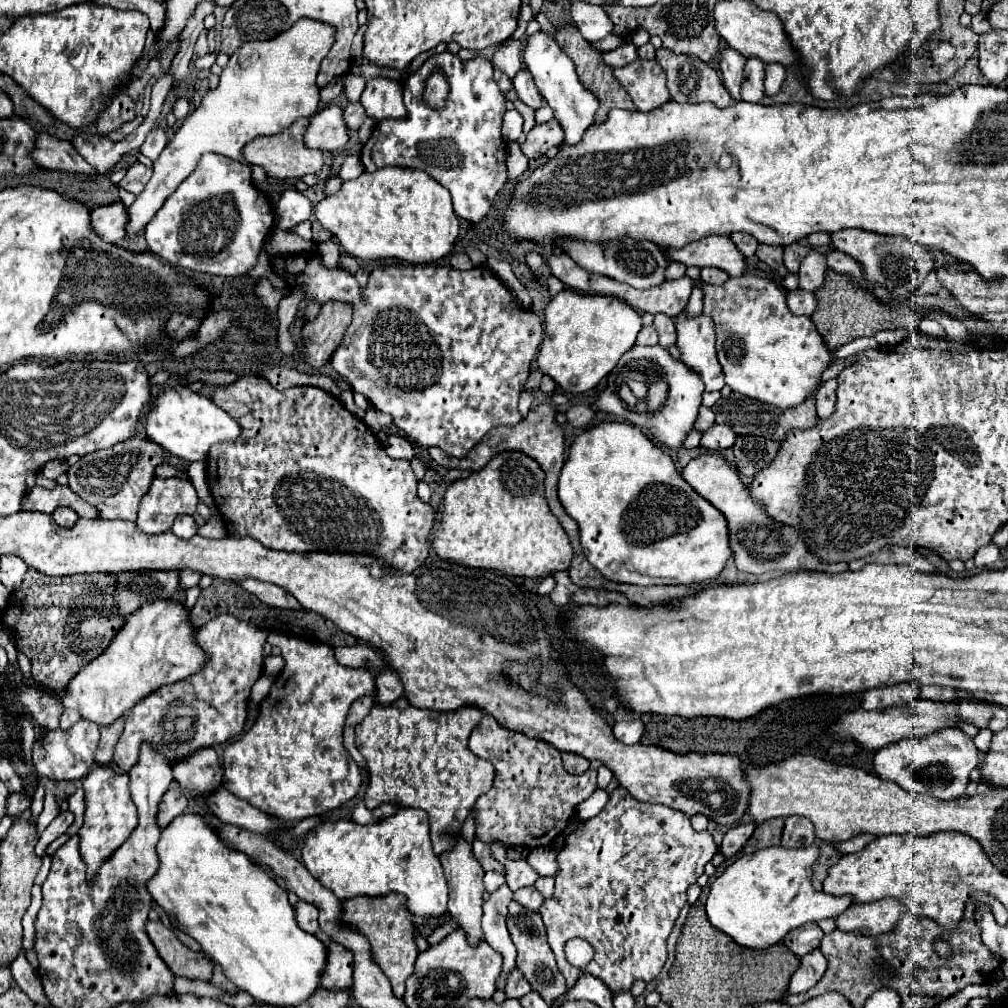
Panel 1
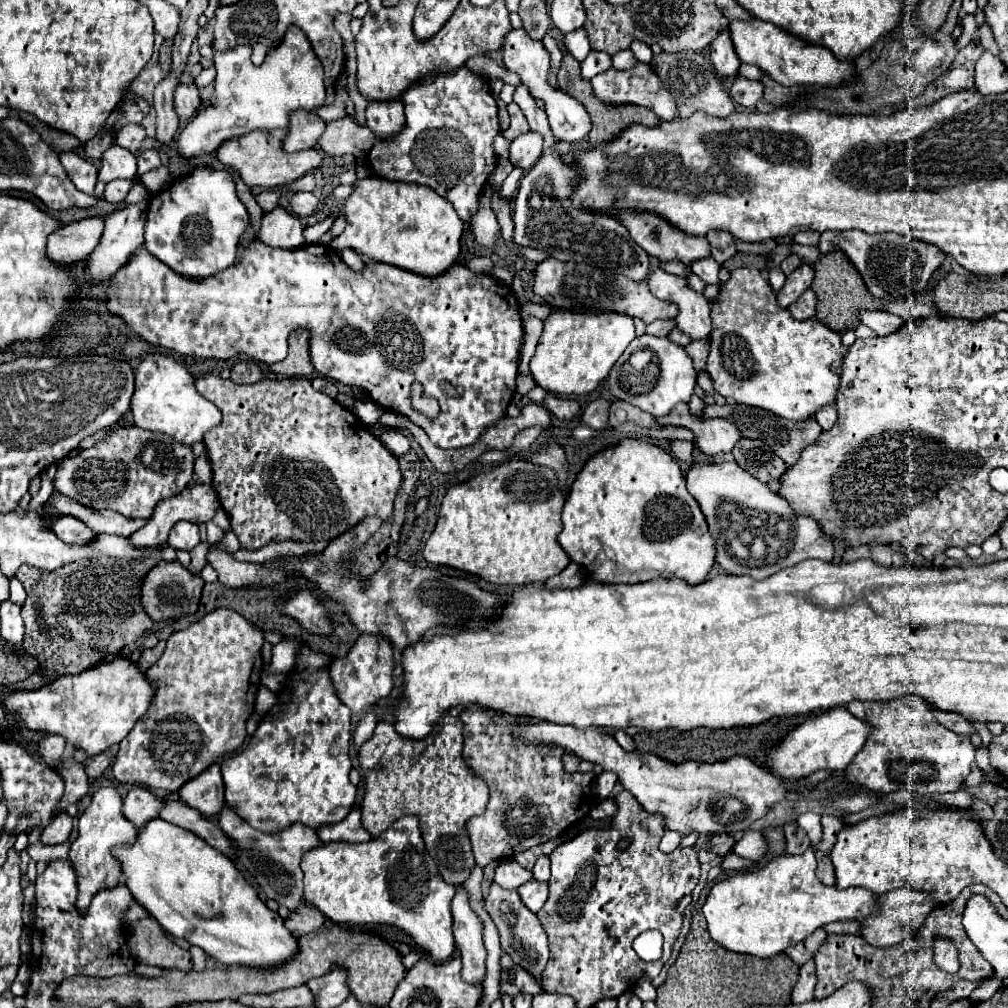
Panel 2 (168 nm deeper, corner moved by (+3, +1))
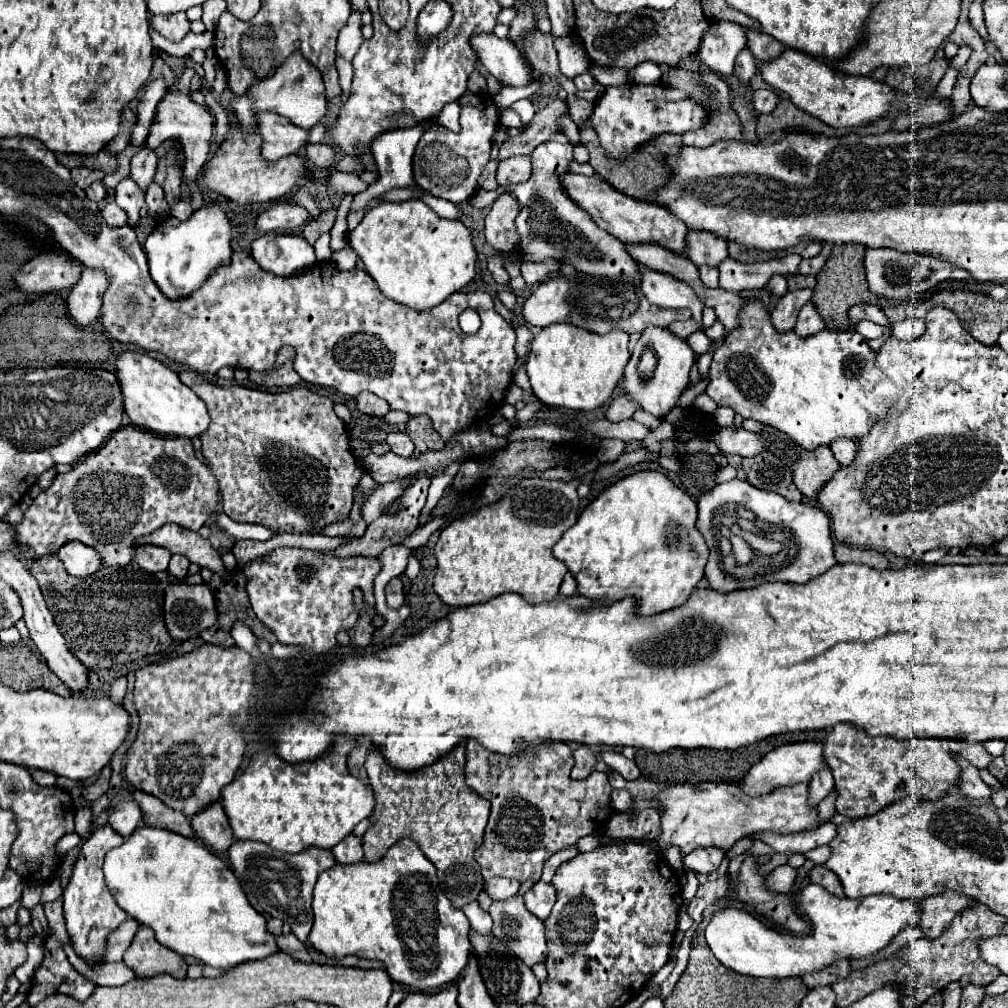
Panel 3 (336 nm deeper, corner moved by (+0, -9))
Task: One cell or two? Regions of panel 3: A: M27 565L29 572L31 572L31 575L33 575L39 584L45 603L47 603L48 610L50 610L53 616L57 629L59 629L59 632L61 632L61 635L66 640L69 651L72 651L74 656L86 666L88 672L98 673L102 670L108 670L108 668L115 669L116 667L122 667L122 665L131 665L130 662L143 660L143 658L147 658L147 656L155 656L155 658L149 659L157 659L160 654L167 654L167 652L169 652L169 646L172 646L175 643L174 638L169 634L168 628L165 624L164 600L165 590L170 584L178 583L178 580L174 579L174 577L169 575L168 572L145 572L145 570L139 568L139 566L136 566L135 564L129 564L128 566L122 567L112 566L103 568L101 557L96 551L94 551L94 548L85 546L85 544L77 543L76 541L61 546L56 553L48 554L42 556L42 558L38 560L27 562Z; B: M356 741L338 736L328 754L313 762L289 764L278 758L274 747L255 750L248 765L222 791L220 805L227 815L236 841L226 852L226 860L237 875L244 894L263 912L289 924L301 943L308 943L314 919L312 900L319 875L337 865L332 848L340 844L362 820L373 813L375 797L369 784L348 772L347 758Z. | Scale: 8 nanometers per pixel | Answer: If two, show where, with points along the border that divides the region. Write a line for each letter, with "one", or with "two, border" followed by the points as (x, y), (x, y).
A: two, border (56, 552), (64, 569), (76, 578), (90, 575), (102, 567)
B: two, border (236, 840), (247, 839), (266, 843), (287, 854), (298, 854), (310, 847), (331, 851)

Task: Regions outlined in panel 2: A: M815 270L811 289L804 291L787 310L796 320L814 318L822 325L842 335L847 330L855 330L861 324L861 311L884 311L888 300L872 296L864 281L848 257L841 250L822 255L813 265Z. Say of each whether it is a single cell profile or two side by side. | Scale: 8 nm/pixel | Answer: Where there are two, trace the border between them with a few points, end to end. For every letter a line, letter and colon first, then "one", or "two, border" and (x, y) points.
A: two, border (812, 289), (816, 296), (813, 317)

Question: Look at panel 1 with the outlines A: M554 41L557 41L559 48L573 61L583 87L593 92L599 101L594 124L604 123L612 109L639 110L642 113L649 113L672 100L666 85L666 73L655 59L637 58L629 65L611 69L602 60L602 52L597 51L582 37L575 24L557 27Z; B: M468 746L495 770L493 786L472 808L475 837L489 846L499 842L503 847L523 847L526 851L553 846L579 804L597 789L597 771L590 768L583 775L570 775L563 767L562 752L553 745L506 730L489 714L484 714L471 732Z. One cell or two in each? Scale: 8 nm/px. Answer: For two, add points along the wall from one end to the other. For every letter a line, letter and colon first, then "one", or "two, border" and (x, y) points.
A: two, border (613, 69), (612, 74), (614, 78), (624, 88), (624, 91), (637, 109)
B: one

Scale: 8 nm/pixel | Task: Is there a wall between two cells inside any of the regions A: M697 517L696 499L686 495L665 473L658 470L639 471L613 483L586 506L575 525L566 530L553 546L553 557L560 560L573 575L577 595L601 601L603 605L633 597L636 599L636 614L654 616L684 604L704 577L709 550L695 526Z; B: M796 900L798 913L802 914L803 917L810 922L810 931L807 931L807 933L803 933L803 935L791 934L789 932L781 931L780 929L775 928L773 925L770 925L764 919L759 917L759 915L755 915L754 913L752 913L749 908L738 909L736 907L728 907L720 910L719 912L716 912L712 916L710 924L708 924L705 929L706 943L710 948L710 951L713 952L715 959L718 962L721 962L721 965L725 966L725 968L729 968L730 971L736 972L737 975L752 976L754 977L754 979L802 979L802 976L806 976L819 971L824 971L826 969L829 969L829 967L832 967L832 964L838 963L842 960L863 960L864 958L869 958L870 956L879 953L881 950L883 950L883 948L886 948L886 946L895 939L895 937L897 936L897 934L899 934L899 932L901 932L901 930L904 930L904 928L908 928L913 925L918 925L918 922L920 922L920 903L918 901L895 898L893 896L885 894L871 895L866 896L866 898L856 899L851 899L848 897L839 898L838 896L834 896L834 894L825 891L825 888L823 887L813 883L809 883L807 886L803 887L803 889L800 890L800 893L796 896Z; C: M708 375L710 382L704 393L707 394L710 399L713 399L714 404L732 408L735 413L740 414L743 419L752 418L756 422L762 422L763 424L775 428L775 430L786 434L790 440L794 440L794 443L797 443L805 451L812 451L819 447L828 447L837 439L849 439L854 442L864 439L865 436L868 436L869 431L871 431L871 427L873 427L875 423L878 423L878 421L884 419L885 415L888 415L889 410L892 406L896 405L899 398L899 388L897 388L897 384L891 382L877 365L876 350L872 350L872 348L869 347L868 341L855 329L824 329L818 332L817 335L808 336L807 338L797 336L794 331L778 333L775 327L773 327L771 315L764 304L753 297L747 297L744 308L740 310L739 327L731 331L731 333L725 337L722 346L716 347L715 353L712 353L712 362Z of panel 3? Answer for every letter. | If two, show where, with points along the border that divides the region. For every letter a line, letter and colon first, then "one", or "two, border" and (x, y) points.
A: one
B: one
C: one

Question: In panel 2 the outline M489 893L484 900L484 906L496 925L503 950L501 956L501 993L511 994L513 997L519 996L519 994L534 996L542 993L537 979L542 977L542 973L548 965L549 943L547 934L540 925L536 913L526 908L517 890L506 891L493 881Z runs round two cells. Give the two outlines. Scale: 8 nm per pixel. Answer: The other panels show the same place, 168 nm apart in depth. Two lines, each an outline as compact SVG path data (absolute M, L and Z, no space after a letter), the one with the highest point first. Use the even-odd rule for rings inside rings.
M493 881L489 893L484 900L484 906L499 932L503 953L508 954L515 965L522 967L534 978L540 979L548 965L549 943L536 913L526 908L517 890L506 891Z
M502 953L501 956L501 993L511 994L516 997L519 994L535 994L542 993L537 978L523 970L522 967L515 965L512 958L508 954Z

